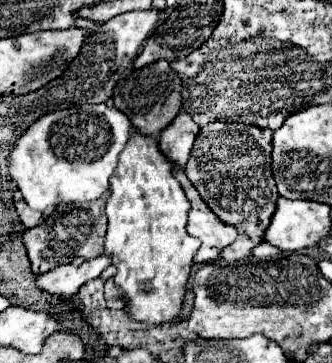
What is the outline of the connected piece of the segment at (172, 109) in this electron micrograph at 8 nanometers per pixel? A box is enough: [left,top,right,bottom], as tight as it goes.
[112,60,182,136]

